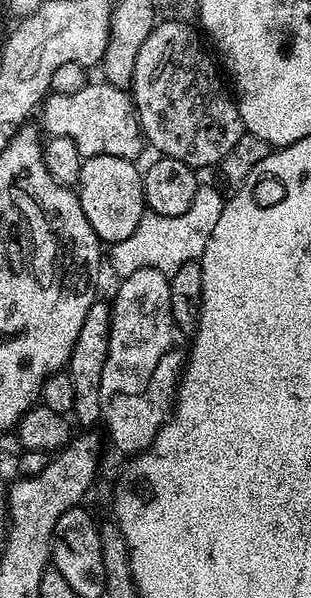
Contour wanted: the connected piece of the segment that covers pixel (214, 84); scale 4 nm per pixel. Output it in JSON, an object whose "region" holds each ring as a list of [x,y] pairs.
{"region":[[[179,20],[156,23],[137,54],[129,95],[146,143],[152,144],[159,156],[177,158],[177,162],[202,170],[210,164],[222,165],[225,154],[233,150],[245,129],[236,97],[227,93],[228,85],[216,61],[192,28]]]}

